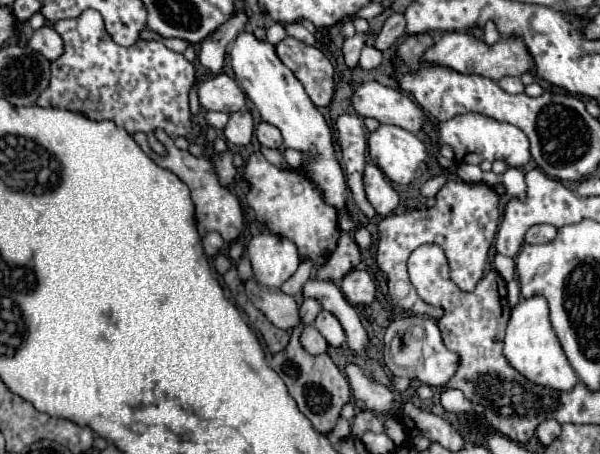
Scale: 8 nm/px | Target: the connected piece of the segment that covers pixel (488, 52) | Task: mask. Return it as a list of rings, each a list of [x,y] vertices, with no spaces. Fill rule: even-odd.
[[[445,32],[433,46],[427,48],[427,52],[421,56],[421,62],[445,66],[459,74],[479,74],[491,80],[501,80],[505,76],[521,76],[533,66],[533,60],[519,38],[501,38],[495,46],[487,46],[485,42],[461,32]]]

